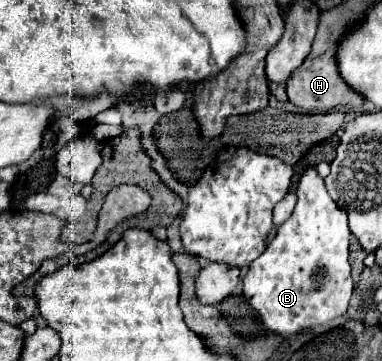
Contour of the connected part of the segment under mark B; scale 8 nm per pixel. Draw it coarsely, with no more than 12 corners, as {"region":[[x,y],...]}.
{"region":[[316,167],[250,263],[244,297],[282,337],[344,315],[350,227]]}

